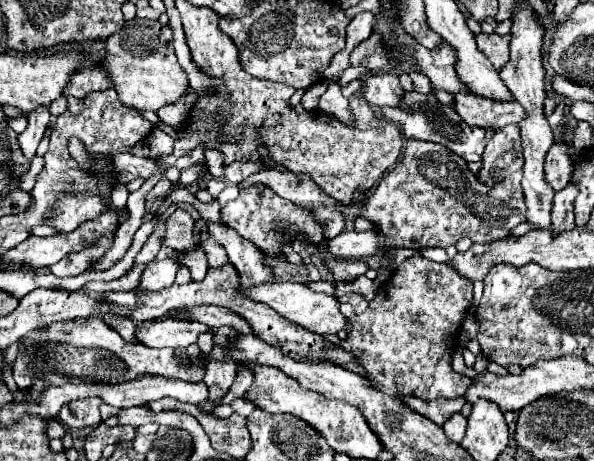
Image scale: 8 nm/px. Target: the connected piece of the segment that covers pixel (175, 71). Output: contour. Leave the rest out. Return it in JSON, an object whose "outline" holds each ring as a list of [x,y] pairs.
{"outline":[[[134,18],[124,22],[124,28],[106,40],[104,68],[112,72],[114,88],[122,104],[138,112],[158,112],[162,106],[176,104],[188,92],[188,76],[180,68],[172,48],[172,30],[154,20]]]}

